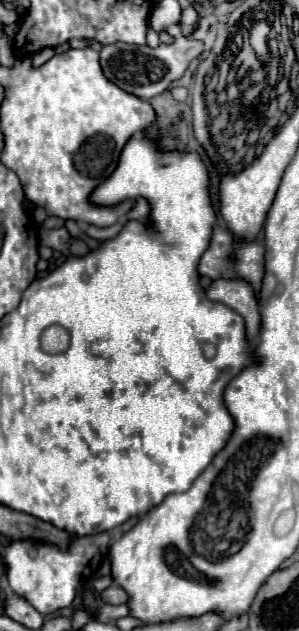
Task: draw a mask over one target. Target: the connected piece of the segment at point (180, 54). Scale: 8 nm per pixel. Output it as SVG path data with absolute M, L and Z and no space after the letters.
M178 34L172 44L160 42L156 48L150 46L136 46L136 44L108 44L100 50L100 66L104 76L122 88L128 94L134 94L142 100L150 100L162 94L174 80L182 78L184 70L188 68L190 60L198 58L202 52L202 42L194 42Z

